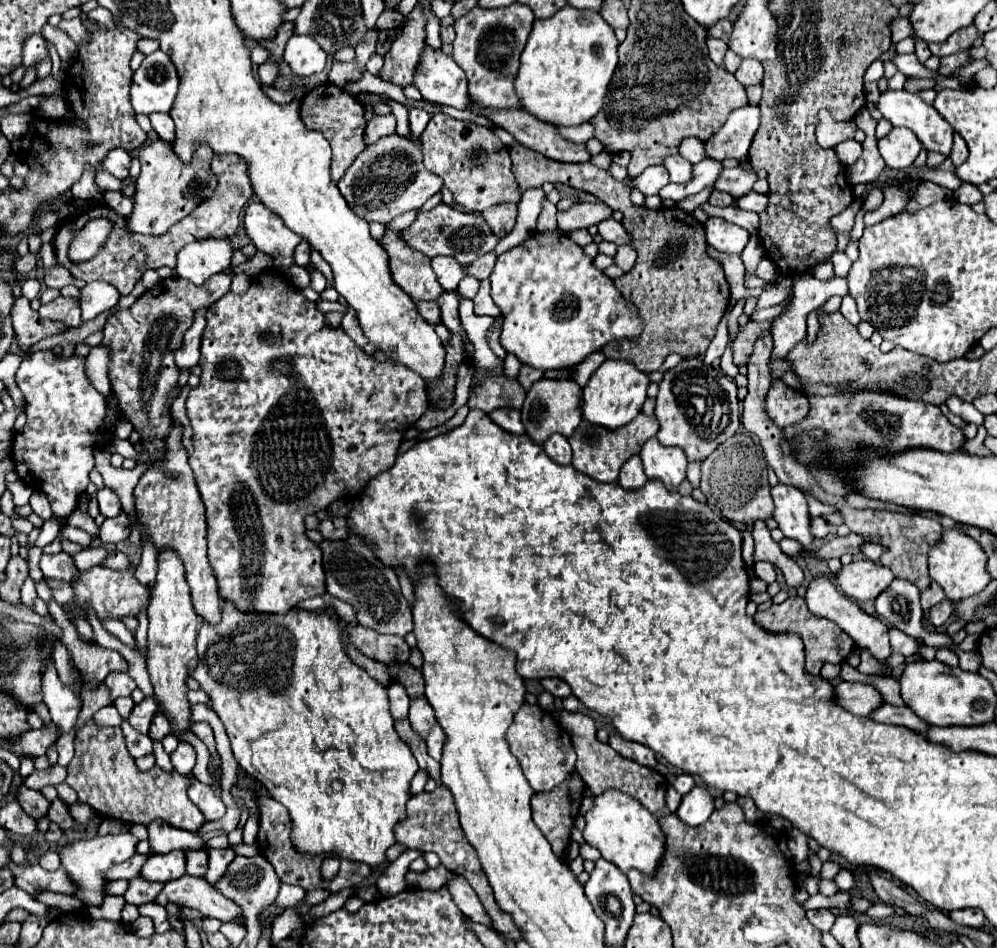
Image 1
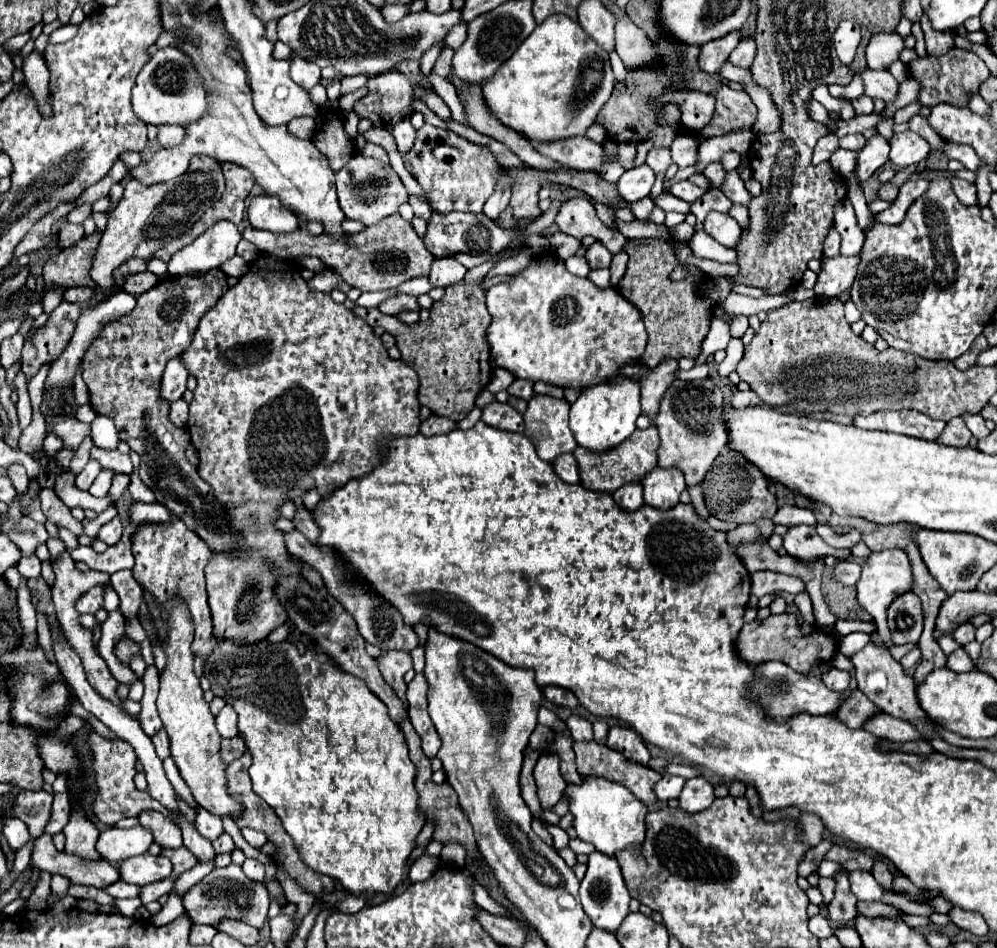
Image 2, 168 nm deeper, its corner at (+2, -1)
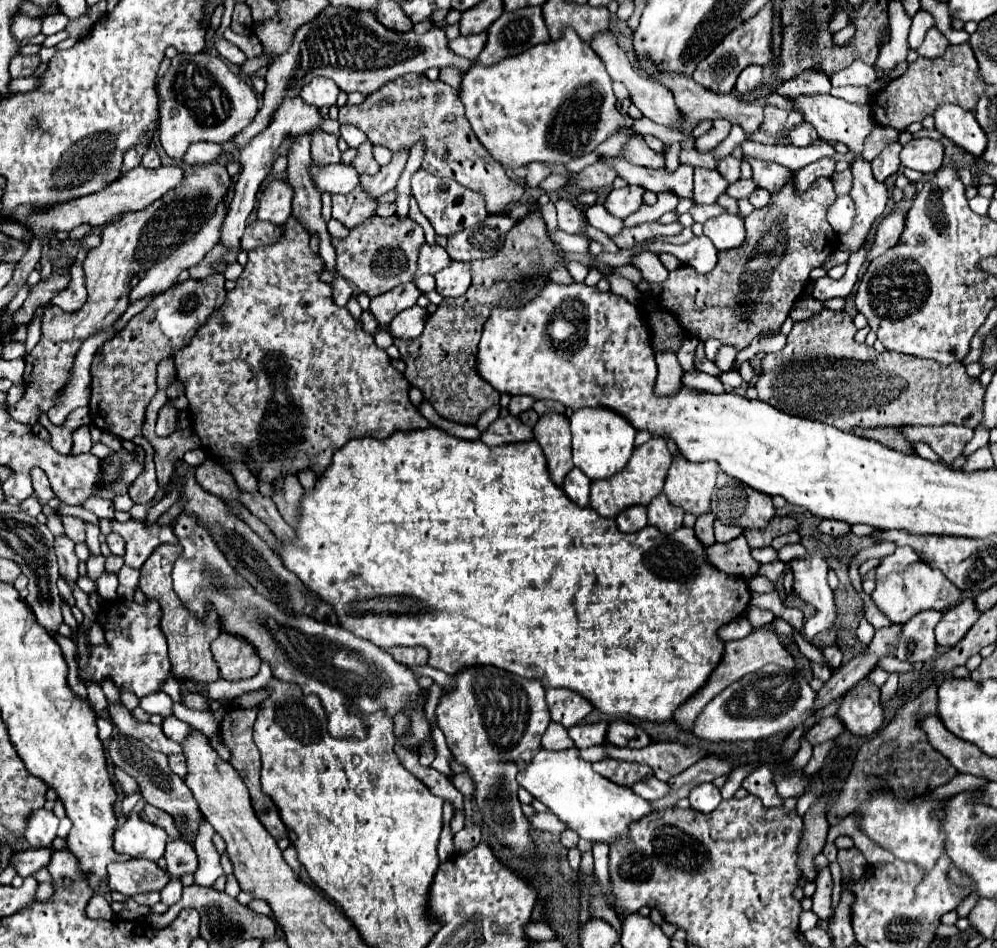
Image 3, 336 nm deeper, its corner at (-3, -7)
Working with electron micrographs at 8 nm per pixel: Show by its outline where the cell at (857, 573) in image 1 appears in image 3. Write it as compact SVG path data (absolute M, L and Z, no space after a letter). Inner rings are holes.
M897 547L893 555L881 559L879 567L875 569L875 583L877 587L871 593L873 603L883 615L889 617L891 623L899 625L909 621L909 617L923 609L945 611L961 599L961 591L939 569L931 569L929 565L925 565L909 547Z

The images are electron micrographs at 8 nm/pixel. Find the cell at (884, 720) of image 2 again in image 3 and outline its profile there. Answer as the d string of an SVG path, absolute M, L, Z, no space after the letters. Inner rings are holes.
M869 679L859 681L851 693L847 693L845 701L841 703L837 717L845 721L847 731L859 737L875 735L883 723L883 709L879 703L879 689L869 683Z

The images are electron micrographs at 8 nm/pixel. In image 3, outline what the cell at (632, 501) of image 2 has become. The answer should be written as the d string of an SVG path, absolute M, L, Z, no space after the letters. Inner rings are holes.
M631 505L629 509L621 511L615 521L617 521L617 527L623 533L639 531L639 529L643 529L647 525L647 509L643 505Z

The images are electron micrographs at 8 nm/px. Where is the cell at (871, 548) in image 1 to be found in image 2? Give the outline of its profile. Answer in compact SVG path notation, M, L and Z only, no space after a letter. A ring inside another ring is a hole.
M810 525L790 527L788 535L784 537L784 549L788 555L792 555L794 559L804 561L804 563L812 563L812 561L826 557L826 555L832 555L843 560L852 556L850 549L830 547L824 539L820 539L816 529Z

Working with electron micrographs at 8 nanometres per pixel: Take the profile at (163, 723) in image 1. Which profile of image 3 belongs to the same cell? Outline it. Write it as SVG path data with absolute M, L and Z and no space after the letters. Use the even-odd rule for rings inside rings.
M173 753L173 755L169 755L169 767L171 767L171 771L173 771L175 775L185 777L187 767L185 767L185 757L183 757L183 753Z

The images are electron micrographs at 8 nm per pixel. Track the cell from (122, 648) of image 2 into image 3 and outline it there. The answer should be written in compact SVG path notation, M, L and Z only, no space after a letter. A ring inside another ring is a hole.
M115 599L115 601L105 601L105 609L101 611L107 615L105 623L107 643L91 649L91 661L87 669L81 671L81 677L83 679L91 677L95 681L111 677L117 687L127 687L137 697L159 691L161 683L171 673L171 663L167 657L167 641L159 627L161 609L157 601L147 599L145 605L139 605L135 601L133 605L121 605L121 601Z

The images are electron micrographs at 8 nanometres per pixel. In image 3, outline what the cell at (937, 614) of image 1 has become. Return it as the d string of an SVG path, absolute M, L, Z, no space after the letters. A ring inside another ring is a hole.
M971 597L961 599L953 609L947 609L937 623L935 639L941 647L955 647L965 633L971 629L971 625L979 619L981 611L977 609L975 601Z

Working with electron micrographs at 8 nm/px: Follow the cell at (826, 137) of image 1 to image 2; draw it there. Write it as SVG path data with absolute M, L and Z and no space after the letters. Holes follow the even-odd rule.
M828 133L826 137L822 137L818 143L816 143L816 149L814 149L814 157L812 157L812 165L818 165L818 163L824 163L830 159L830 155L838 149L838 137L834 133Z

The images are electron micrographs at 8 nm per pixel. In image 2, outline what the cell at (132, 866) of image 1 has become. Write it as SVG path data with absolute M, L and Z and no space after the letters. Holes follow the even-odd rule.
M44 833L42 837L34 841L30 863L34 869L42 869L52 875L58 873L58 875L68 877L72 883L90 885L98 889L104 889L120 879L118 869L110 865L108 861L96 863L96 861L84 861L76 855L58 853L52 843L52 835L48 833Z

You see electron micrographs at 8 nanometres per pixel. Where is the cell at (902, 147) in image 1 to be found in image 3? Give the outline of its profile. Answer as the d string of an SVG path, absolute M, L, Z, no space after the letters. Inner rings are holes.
M913 139L901 151L901 165L921 171L933 173L941 167L943 161L943 145L931 139Z

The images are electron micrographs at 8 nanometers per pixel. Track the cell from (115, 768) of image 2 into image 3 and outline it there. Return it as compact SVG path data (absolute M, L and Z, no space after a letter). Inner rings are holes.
M115 767L115 779L117 779L117 783L121 785L121 791L123 791L125 797L127 797L127 795L133 795L133 793L139 793L139 785L137 785L137 781L135 781L133 777L125 775L123 769Z

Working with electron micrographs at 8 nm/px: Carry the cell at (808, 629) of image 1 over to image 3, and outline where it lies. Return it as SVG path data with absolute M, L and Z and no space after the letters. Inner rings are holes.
M761 627L761 629L755 629L751 635L743 637L743 639L737 639L737 641L727 641L725 643L725 655L721 659L721 663L717 665L717 669L711 673L709 681L689 699L689 703L685 703L679 711L677 711L677 725L685 731L689 731L693 727L693 721L697 719L697 715L703 711L703 707L715 697L719 695L725 687L729 687L731 683L739 681L741 677L745 677L747 673L755 673L759 671L761 667L765 667L767 663L775 663L779 667L785 667L785 669L795 669L795 659L793 655L781 645L779 637L775 631L767 629L767 627Z

